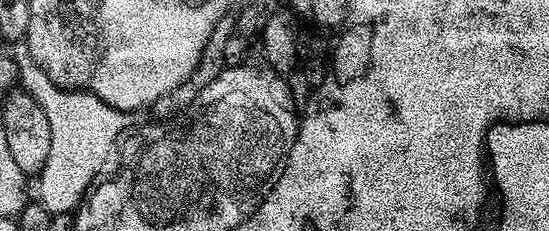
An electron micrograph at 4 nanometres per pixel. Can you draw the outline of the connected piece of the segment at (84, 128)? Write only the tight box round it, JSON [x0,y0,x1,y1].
[18,56,136,215]

